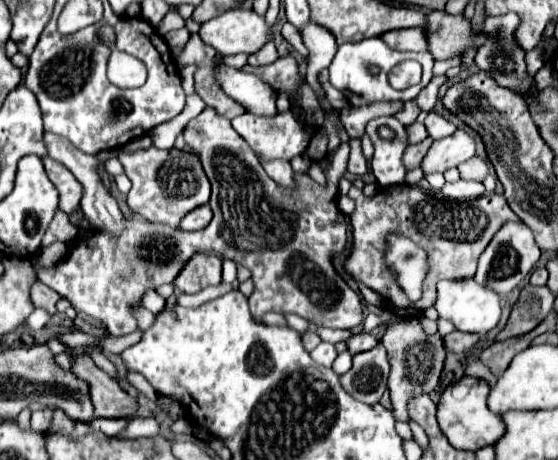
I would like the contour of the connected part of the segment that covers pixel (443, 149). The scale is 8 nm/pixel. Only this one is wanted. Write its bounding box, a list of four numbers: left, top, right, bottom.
[422,129,476,173]

